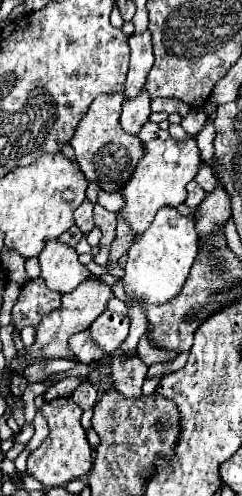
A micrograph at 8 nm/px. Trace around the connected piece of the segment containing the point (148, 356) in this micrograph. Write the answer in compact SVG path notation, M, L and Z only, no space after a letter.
M147 334L141 337L137 353L139 354L138 357L149 366L157 362L174 359L177 356L177 353L173 351L152 348L148 341Z

